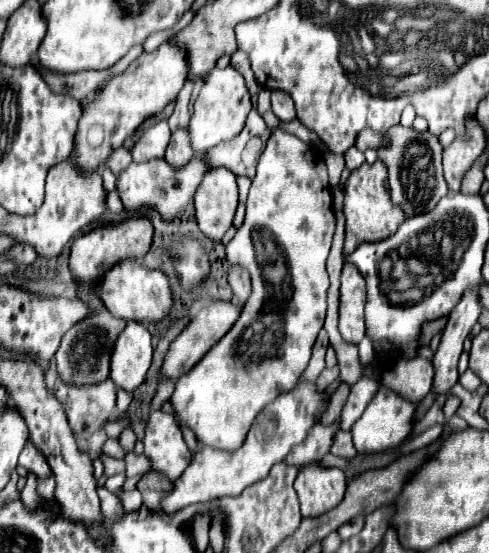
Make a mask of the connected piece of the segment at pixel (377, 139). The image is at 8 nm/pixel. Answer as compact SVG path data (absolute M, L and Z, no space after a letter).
M364 130L364 132L360 132L360 134L356 136L354 146L356 146L360 152L364 152L366 148L378 148L378 146L382 146L384 142L386 142L386 134L382 134L382 132L372 132L372 130Z

